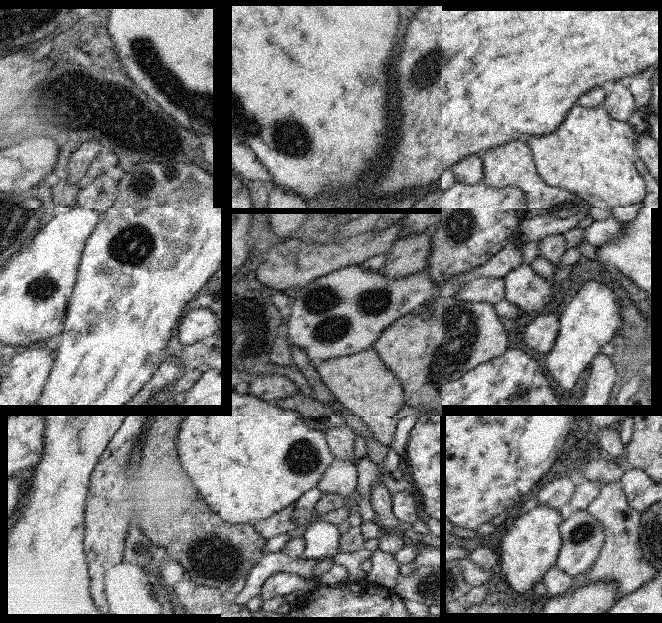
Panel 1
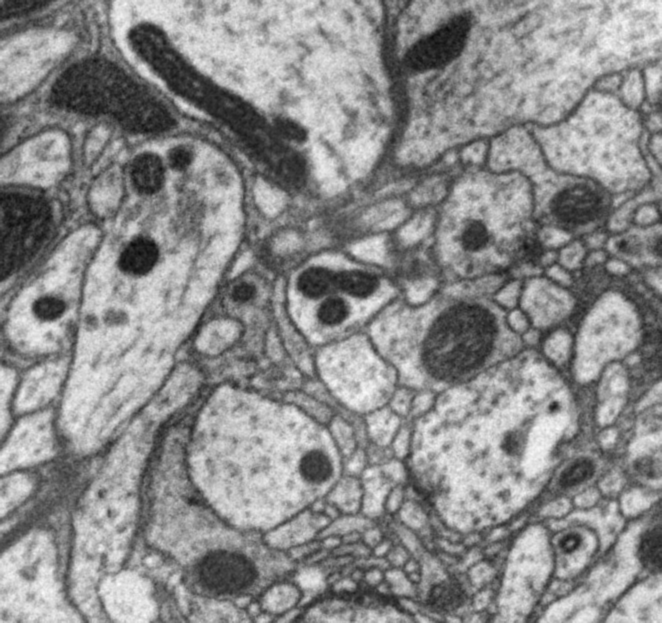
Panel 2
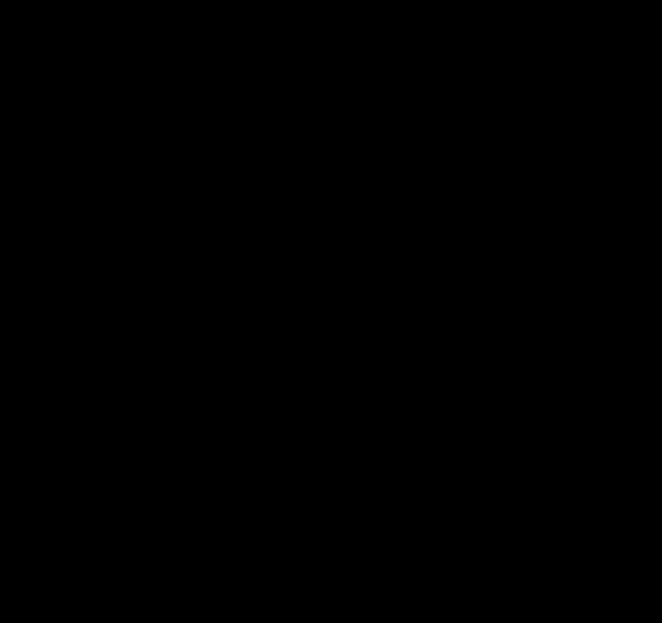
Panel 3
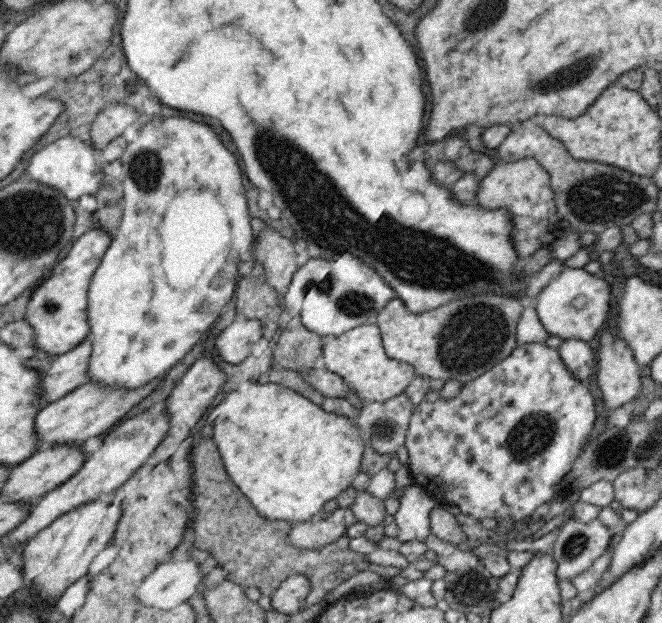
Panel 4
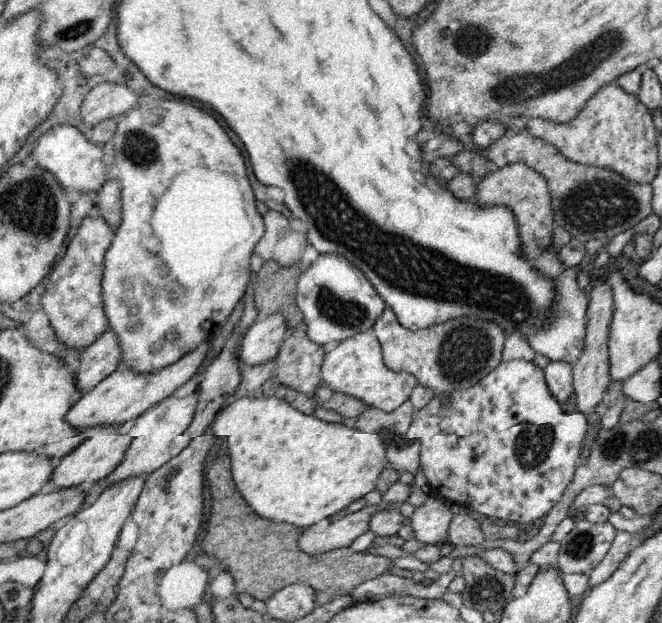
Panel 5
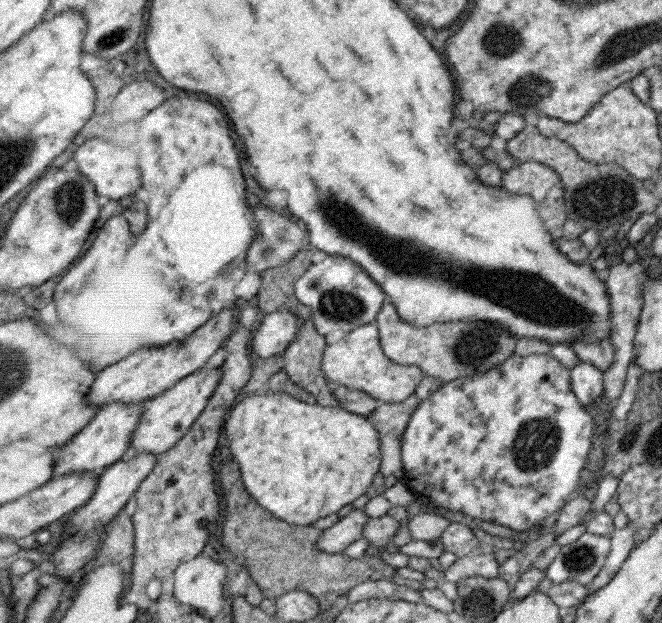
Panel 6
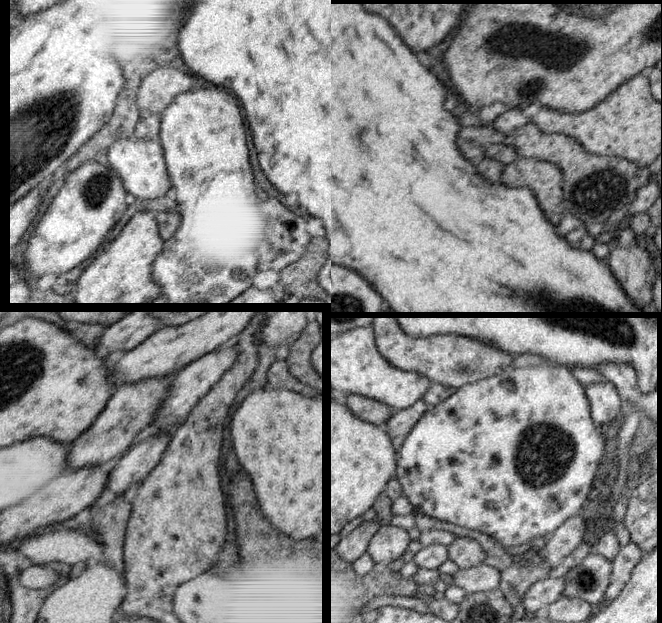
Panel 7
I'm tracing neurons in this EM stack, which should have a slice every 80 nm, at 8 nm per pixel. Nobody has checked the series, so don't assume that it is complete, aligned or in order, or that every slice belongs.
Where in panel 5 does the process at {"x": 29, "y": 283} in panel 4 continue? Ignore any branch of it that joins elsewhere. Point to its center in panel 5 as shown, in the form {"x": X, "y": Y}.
{"x": 21, "y": 225}

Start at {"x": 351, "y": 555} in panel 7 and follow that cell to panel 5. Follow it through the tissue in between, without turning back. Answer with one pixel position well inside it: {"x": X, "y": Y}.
{"x": 341, "y": 535}

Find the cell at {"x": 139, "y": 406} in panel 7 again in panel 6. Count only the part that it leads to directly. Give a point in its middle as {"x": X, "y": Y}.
{"x": 106, "y": 440}

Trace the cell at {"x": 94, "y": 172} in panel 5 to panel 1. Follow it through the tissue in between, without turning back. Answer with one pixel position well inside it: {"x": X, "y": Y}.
{"x": 17, "y": 170}

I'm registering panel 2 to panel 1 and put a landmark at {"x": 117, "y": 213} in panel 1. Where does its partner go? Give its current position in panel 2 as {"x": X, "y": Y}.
{"x": 115, "y": 227}

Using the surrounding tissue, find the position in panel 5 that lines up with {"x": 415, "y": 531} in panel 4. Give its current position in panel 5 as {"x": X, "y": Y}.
{"x": 425, "y": 533}

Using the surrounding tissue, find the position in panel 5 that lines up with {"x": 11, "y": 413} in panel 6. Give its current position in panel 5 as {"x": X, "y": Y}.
{"x": 20, "y": 420}

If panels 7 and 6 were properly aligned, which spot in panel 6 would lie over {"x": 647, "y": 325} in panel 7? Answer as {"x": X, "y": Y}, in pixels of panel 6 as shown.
{"x": 647, "y": 322}

